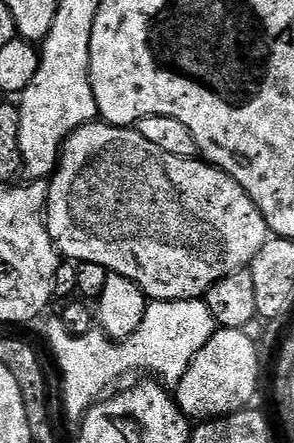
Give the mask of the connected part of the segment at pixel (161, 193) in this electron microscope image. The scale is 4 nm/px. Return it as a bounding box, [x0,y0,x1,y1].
[46,121,268,303]

